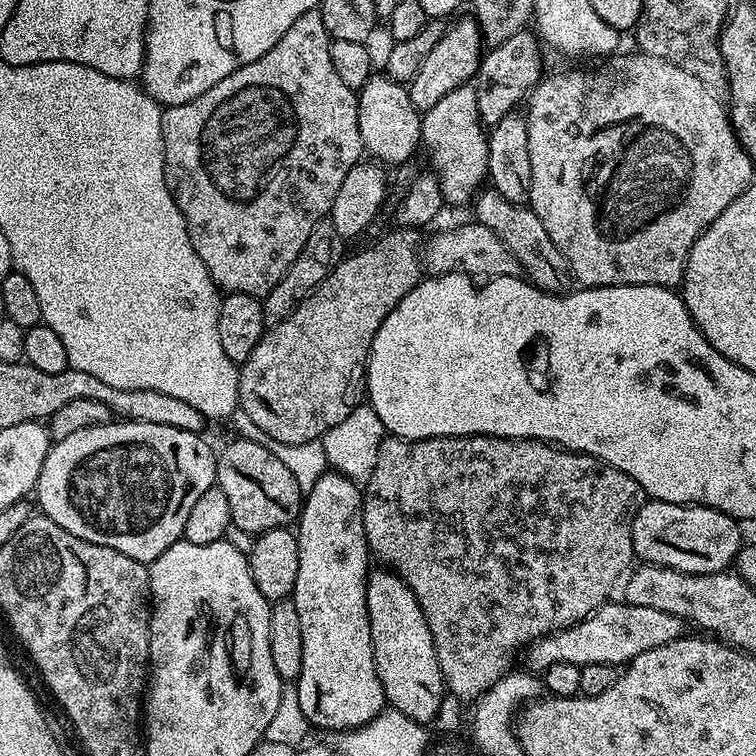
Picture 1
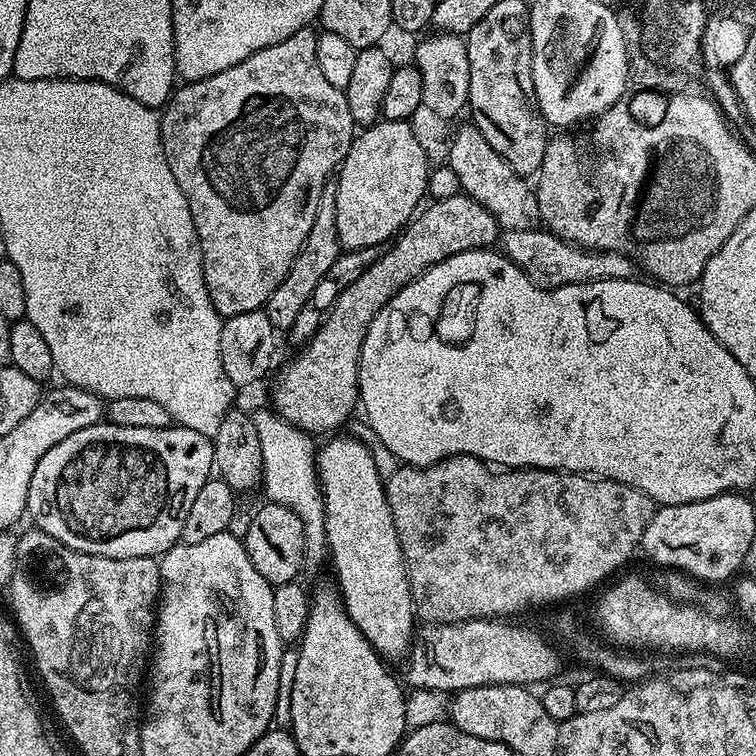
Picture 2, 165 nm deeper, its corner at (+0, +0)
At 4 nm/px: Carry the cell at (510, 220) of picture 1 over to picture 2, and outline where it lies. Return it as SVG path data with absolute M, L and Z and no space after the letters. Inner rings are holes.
M474 126L467 127L460 128L453 134L452 141L448 144L446 160L447 167L458 174L461 193L486 206L486 210L490 210L490 214L494 214L494 218L500 223L501 229L526 230L537 227L541 218L535 187L513 170L510 162L506 162L506 158L502 158L502 154L498 154L498 150L490 146L490 142L486 142L478 129Z

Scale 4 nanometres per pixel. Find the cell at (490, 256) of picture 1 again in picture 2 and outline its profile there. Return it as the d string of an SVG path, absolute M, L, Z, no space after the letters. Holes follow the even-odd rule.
M540 226L505 231L499 237L498 248L540 288L561 288L595 280L631 280L638 272L636 263L629 256L617 252L598 252L595 248L580 248Z

